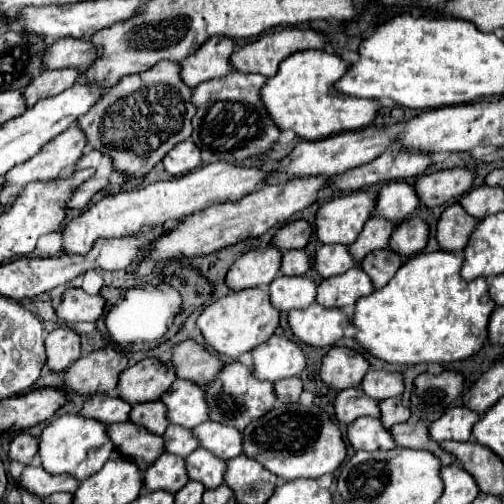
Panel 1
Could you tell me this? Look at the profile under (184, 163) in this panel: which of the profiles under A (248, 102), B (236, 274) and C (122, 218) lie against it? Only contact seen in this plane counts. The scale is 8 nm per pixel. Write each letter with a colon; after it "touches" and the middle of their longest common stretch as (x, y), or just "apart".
A: touches (195, 143)
B: apart
C: touches (187, 172)

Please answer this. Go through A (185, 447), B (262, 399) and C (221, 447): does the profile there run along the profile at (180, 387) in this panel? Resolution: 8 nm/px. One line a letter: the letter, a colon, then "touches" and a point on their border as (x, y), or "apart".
A: touches (180, 426)
B: touches (206, 402)
C: touches (199, 423)

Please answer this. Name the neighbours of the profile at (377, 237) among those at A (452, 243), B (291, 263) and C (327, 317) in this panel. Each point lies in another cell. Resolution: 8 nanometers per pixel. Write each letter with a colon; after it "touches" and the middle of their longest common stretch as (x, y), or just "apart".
A: apart
B: apart
C: apart

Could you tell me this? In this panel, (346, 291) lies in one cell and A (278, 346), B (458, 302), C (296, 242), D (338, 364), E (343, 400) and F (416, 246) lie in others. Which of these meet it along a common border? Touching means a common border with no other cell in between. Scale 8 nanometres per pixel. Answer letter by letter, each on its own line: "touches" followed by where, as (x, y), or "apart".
A: apart
B: touches (360, 298)
C: apart
D: apart
E: apart
F: apart

